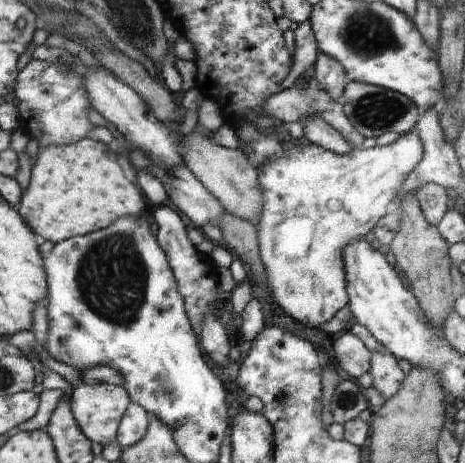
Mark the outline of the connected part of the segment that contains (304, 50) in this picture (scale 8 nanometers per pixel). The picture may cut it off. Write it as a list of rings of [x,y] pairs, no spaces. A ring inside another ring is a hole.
[[[305,20],[295,30],[295,42],[291,54],[293,61],[288,76],[281,82],[281,90],[291,87],[298,77],[302,77],[313,66],[319,53],[310,21]]]

